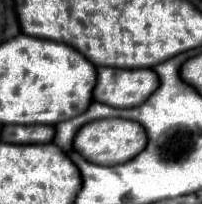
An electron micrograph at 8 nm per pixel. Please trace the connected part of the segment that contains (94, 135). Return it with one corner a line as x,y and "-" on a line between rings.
97,119
97,121
85,123
85,127
81,127
77,131
77,135
73,139
73,149
77,153
81,153
91,163
117,165
117,163
125,163
125,161
133,159
145,147
145,143
147,143
145,131
135,121
127,121
127,119

